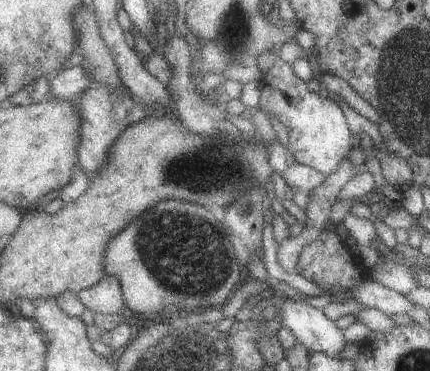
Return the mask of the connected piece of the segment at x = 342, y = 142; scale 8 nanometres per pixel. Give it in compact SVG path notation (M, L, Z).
M276 58L272 67L270 67L263 78L259 81L260 101L258 101L258 110L270 117L274 115L274 119L278 119L283 124L286 133L288 133L288 145L286 149L290 151L290 155L294 157L296 164L301 164L322 175L330 175L339 167L340 161L347 157L352 149L350 147L350 139L353 135L346 125L343 113L337 104L337 99L332 96L322 97L317 93L309 91L306 83L296 77L291 68L291 63L286 63L280 58Z

